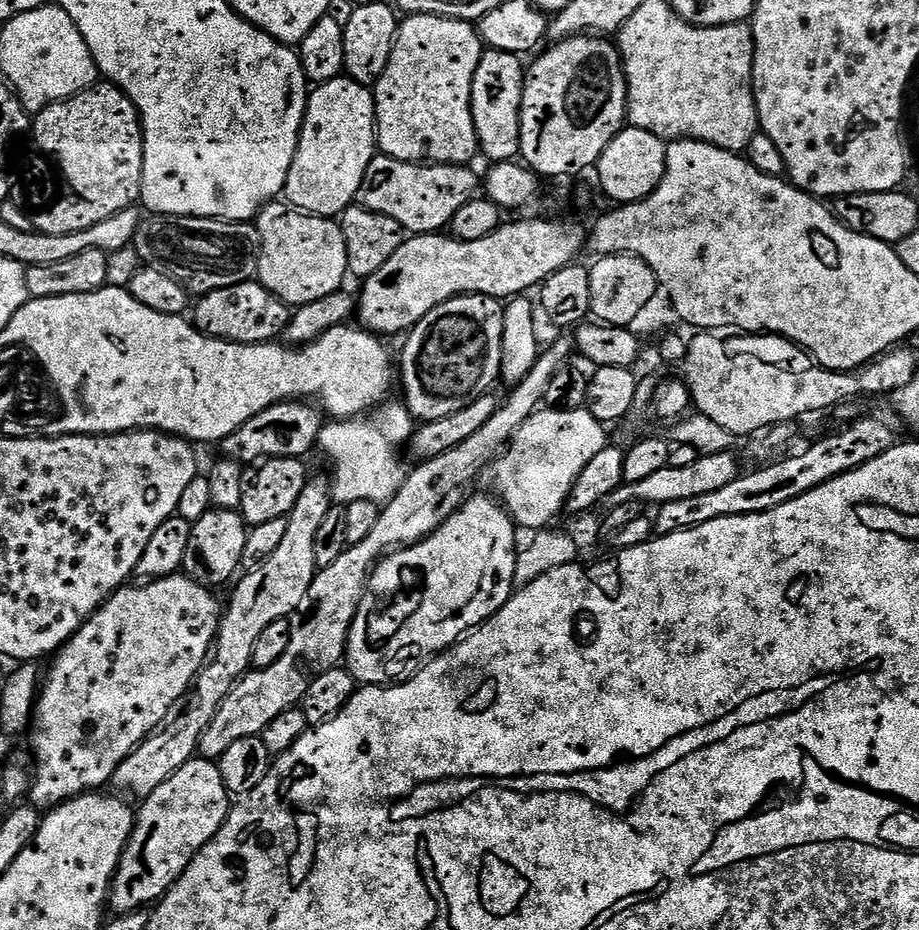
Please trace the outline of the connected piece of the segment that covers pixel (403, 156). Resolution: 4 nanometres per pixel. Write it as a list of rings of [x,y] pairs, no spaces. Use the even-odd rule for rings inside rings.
[[[405,15],[399,21],[390,62],[382,78],[374,85],[376,98],[376,142],[379,151],[399,160],[430,164],[471,165],[478,156],[474,118],[472,117],[472,83],[485,45],[480,33],[469,21],[449,16]]]

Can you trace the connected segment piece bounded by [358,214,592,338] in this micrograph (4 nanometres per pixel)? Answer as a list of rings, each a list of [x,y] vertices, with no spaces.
[[[575,214],[548,215],[520,216],[517,224],[501,223],[500,228],[494,230],[494,234],[486,234],[486,238],[477,238],[475,242],[457,240],[451,234],[434,232],[409,235],[402,242],[402,246],[398,246],[396,253],[385,262],[382,270],[374,270],[374,274],[361,283],[364,285],[358,291],[359,323],[367,331],[384,338],[389,338],[395,332],[404,334],[415,324],[422,322],[422,318],[426,318],[430,310],[456,296],[492,296],[504,302],[522,292],[532,292],[539,288],[541,284],[554,278],[558,270],[566,270],[584,262],[592,252],[589,221]]]

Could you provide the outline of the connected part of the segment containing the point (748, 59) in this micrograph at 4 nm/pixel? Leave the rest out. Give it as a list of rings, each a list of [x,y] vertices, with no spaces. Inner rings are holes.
[[[647,6],[638,10],[634,14],[634,18],[630,18],[630,22],[626,22],[626,26],[616,35],[614,51],[616,57],[620,60],[620,67],[624,70],[624,119],[631,127],[654,134],[654,138],[658,138],[661,144],[665,146],[676,146],[681,142],[691,142],[701,148],[713,148],[716,152],[725,152],[727,156],[737,158],[747,157],[753,142],[762,135],[758,102],[756,101],[756,43],[752,37],[752,29],[747,23],[726,26],[718,30],[698,30],[680,24],[663,7]]]

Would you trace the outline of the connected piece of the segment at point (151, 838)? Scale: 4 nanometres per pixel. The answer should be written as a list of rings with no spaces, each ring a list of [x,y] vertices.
[[[193,758],[173,776],[166,778],[166,782],[158,786],[158,790],[143,797],[141,804],[144,805],[141,806],[140,812],[138,808],[135,813],[128,845],[124,848],[120,864],[116,867],[116,874],[112,877],[110,908],[116,914],[147,909],[168,893],[172,883],[182,875],[186,866],[190,866],[198,850],[202,850],[202,846],[210,843],[226,822],[230,807],[230,793],[220,773],[219,763],[203,758]]]

